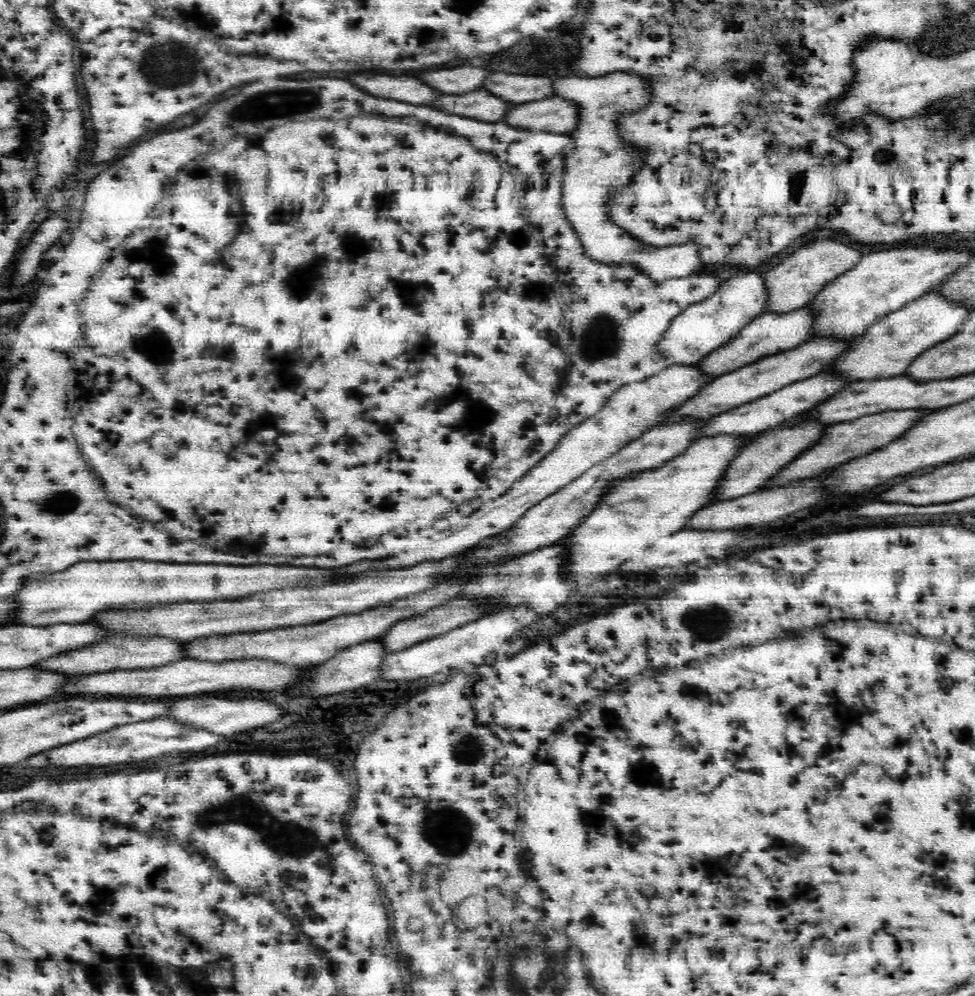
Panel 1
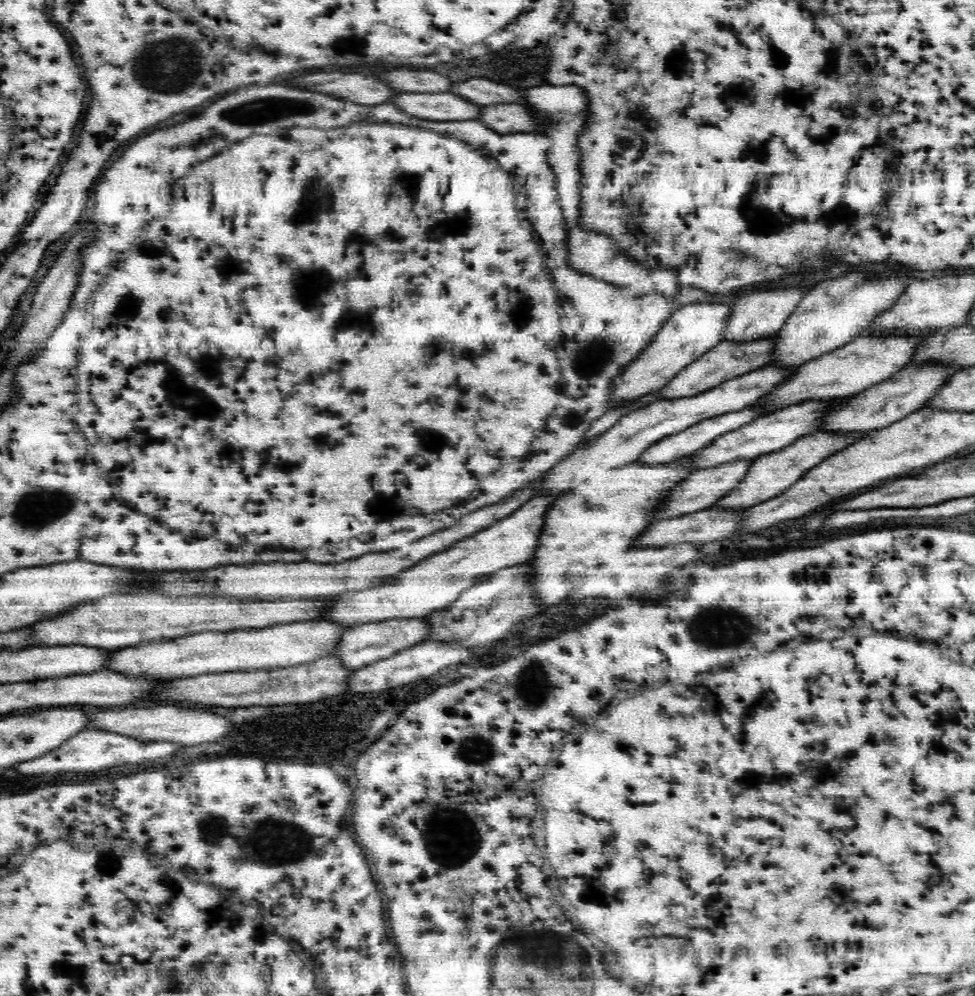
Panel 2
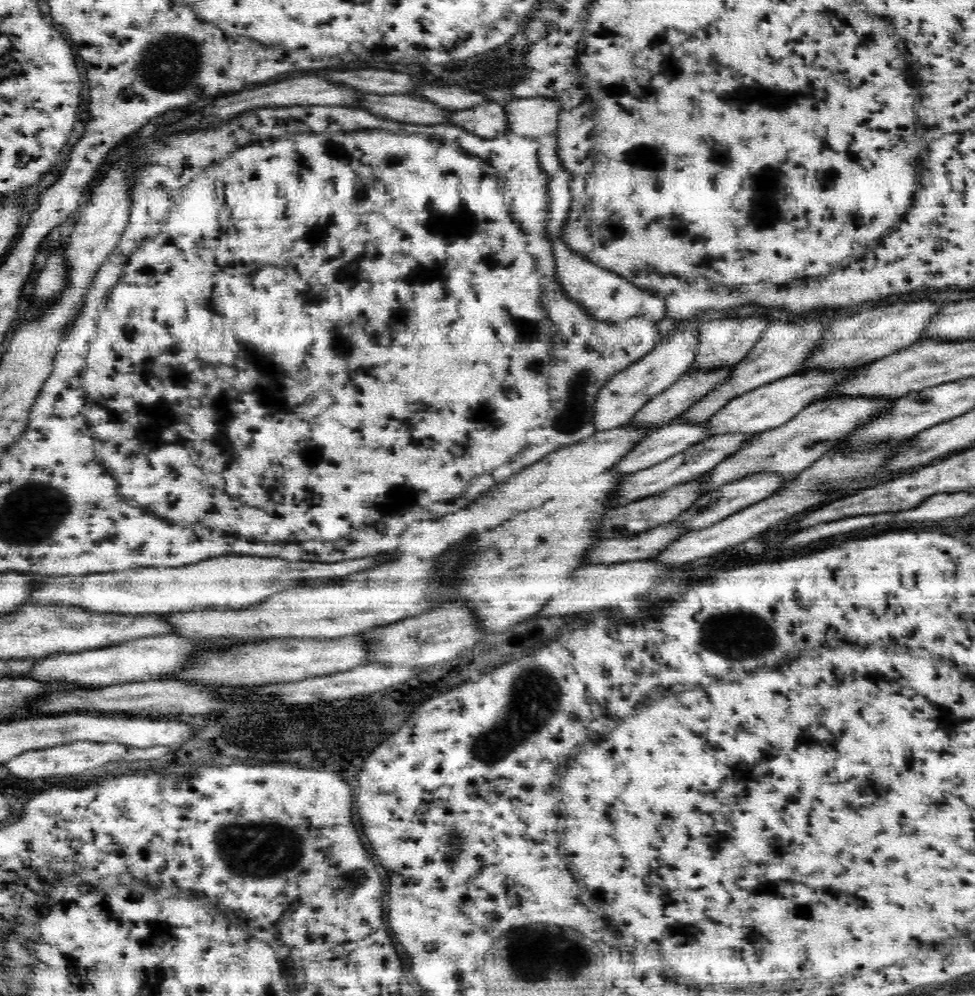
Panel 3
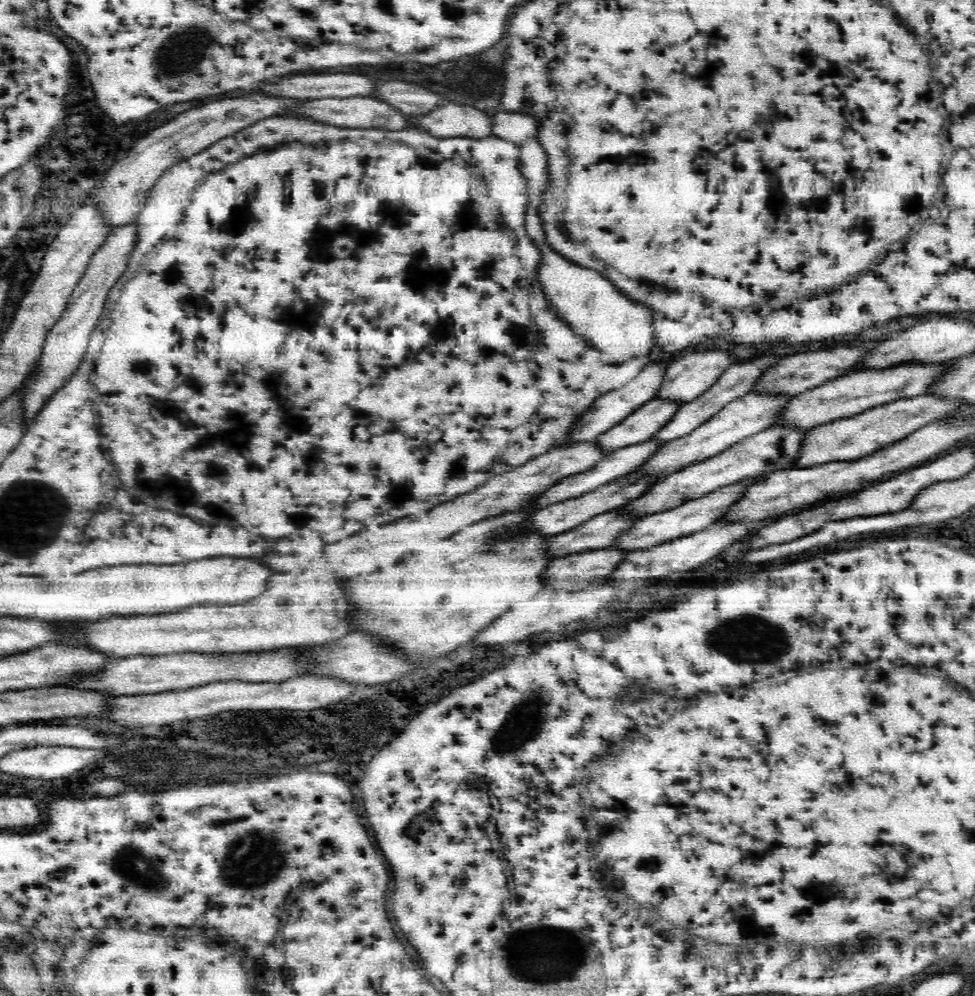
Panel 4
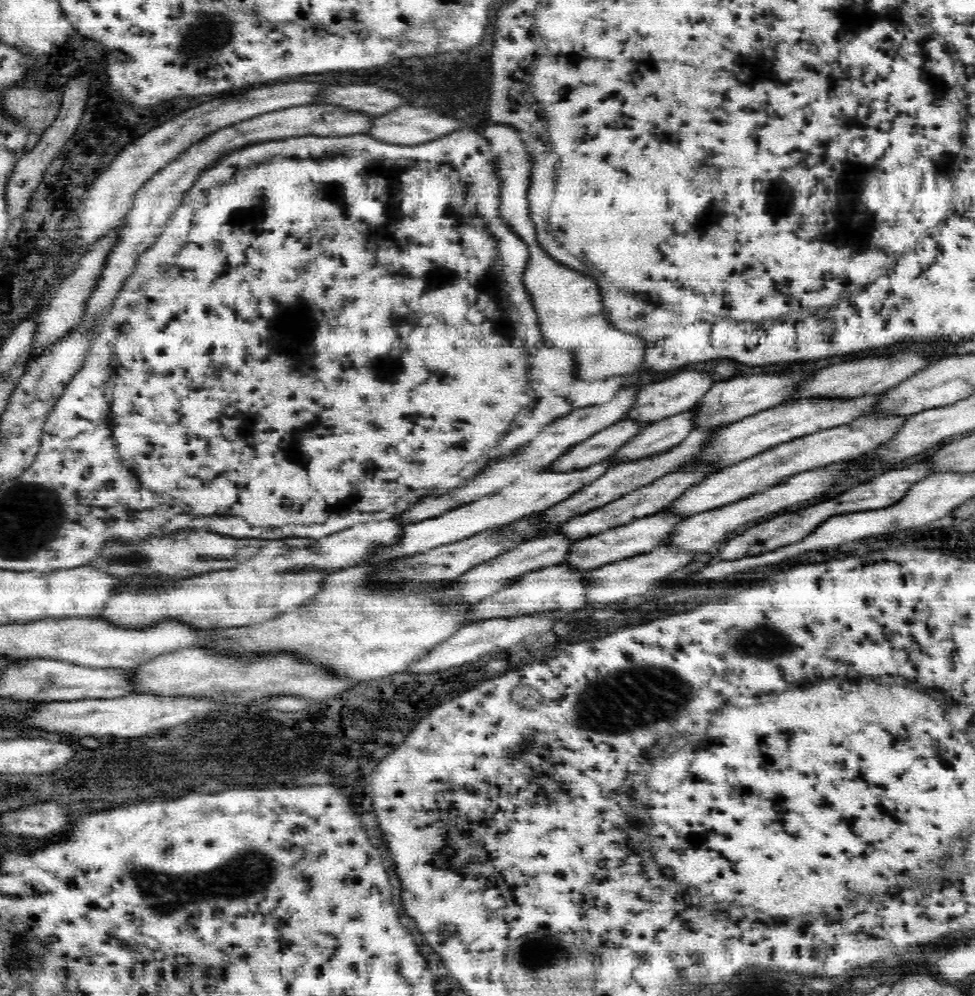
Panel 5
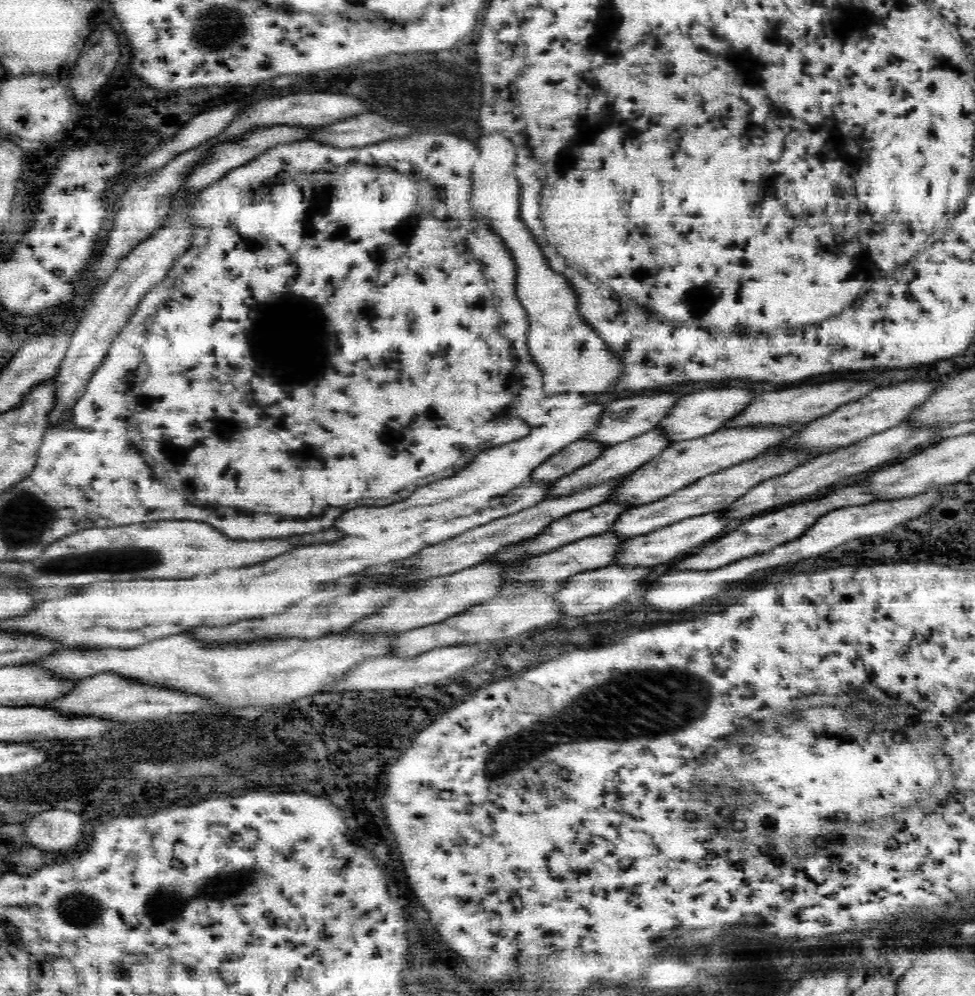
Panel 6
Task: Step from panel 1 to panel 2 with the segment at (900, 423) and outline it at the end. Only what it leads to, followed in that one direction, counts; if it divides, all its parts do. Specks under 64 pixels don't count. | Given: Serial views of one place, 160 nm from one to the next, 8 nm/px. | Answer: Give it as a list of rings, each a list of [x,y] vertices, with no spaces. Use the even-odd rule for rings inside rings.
[[[816,431],[810,436],[799,438],[794,444],[790,444],[790,446],[786,446],[782,450],[759,455],[752,459],[748,474],[742,478],[738,488],[732,490],[731,494],[724,496],[724,498],[720,498],[712,507],[716,507],[716,509],[748,508],[783,494],[784,490],[789,489],[810,468],[818,466],[820,462],[824,462],[830,455],[844,450],[846,446],[852,446],[854,442],[862,440],[866,434],[869,434],[869,432],[854,431],[852,433],[852,431],[842,431],[841,433],[822,433],[822,431]]]

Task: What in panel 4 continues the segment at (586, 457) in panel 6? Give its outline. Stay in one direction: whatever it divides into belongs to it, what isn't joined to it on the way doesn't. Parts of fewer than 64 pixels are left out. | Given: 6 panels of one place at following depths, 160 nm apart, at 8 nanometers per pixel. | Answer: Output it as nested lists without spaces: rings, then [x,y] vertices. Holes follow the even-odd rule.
[[[654,397],[627,416],[620,424],[600,434],[596,438],[596,443],[602,447],[604,454],[608,454],[625,446],[644,442],[664,428],[681,405],[678,401]]]

